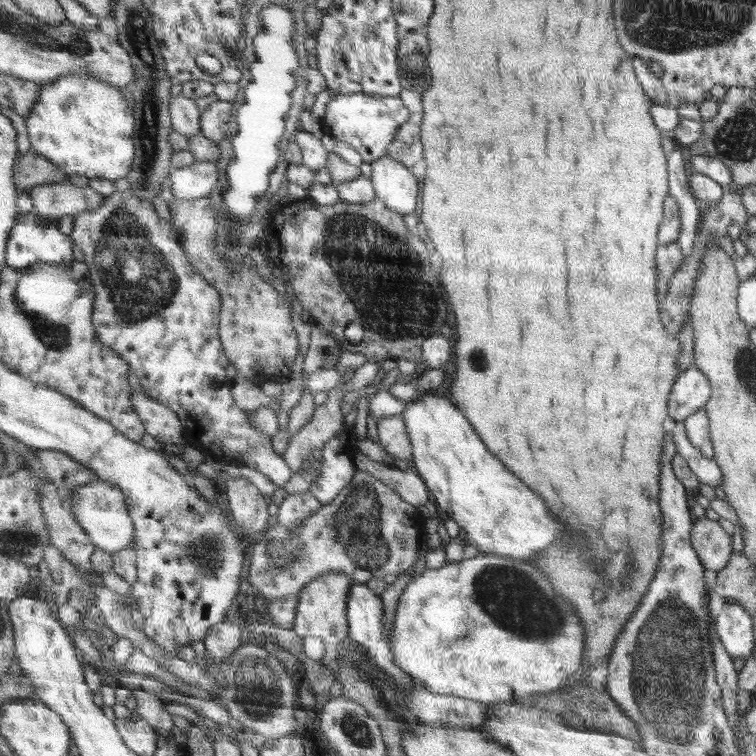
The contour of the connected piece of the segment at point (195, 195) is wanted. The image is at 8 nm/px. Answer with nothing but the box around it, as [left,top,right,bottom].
[171,162,218,200]

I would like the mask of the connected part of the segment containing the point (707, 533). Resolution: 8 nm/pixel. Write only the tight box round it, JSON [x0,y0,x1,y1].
[692,516,732,574]

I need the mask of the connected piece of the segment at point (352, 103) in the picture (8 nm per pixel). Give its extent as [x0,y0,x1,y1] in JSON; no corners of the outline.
[322,92,410,163]

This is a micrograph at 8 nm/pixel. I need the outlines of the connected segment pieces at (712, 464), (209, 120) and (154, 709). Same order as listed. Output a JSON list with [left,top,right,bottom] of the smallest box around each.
[[670,421,722,488],[202,101,232,143],[132,689,174,738]]

